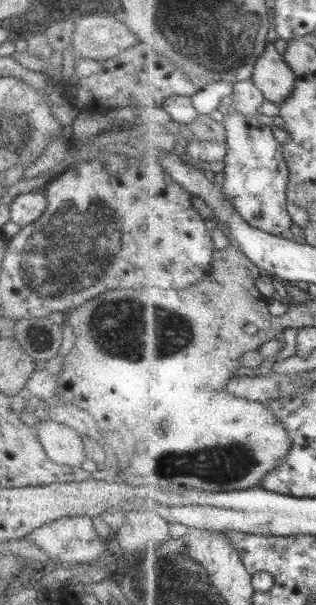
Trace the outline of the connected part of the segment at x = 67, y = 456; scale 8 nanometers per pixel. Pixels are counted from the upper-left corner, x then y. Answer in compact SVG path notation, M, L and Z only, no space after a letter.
M50 419L38 423L34 428L51 462L77 468L87 459L82 438L74 429Z

